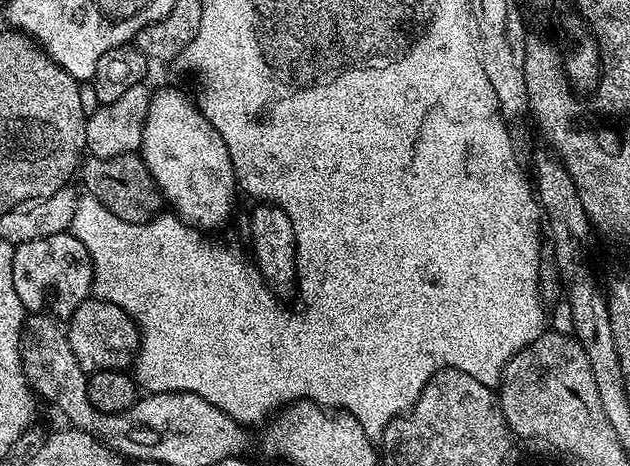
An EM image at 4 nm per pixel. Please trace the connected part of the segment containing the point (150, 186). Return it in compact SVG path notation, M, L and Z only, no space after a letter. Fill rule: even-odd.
M140 154L119 157L95 157L89 155L79 168L80 186L85 186L84 194L99 201L108 211L115 213L128 223L148 223L154 215L162 214L163 200L157 183L151 177L147 165Z

